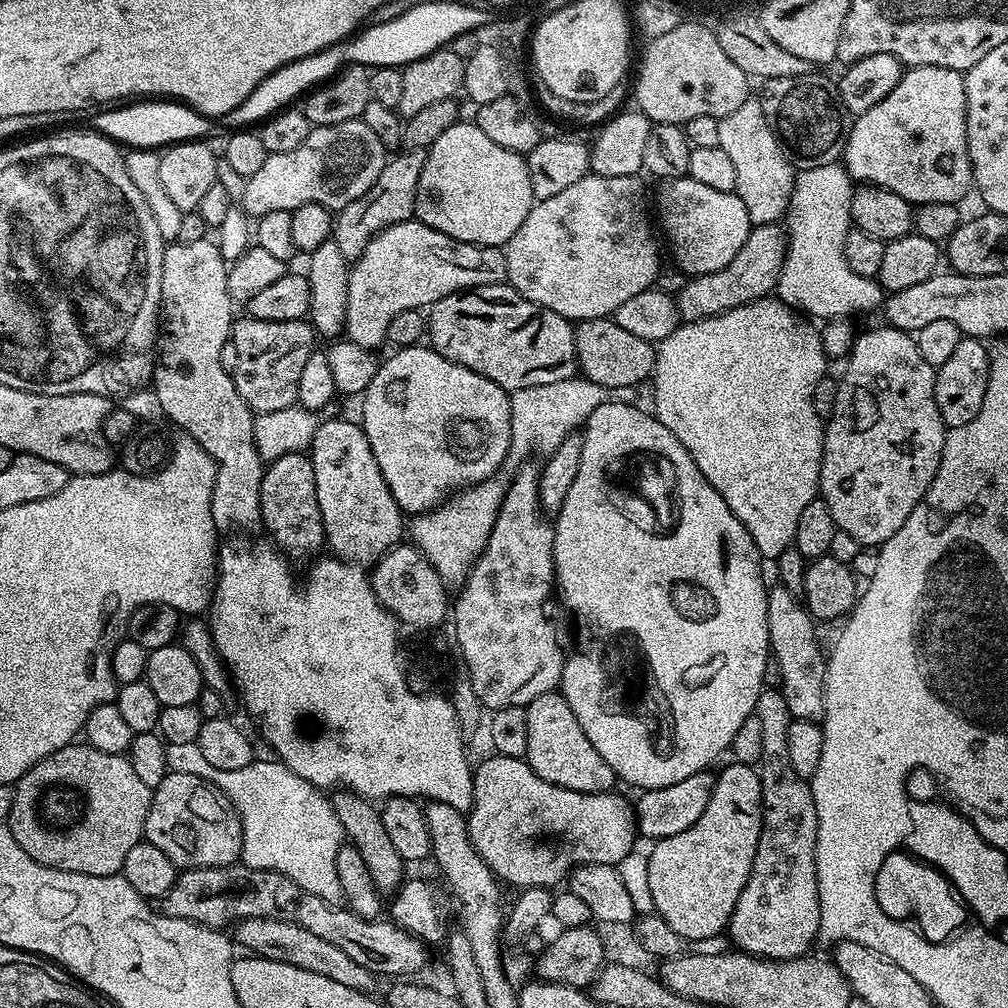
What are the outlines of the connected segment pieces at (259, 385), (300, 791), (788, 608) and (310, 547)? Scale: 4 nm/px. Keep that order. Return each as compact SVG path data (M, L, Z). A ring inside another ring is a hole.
M244 314L232 325L230 342L238 350L238 370L232 372L232 380L236 384L238 394L252 408L253 413L269 412L270 410L286 410L291 404L297 403L298 378L305 369L306 360L314 351L314 329L307 319L291 320L290 322L266 322Z
M185 742L183 746L169 744L168 770L194 774L224 793L244 825L240 860L247 868L282 874L290 878L290 882L298 882L302 890L322 898L322 902L345 903L334 870L334 858L338 858L338 850L346 837L331 799L321 789L298 778L294 770L275 758L253 759L252 764L242 766L242 770L214 770L196 742Z
M779 586L768 589L766 598L768 615L768 647L774 668L780 671L778 687L784 693L786 706L790 706L793 720L823 721L824 670L826 656L816 645L817 621L801 602L797 593Z
M302 452L286 454L265 467L260 491L260 518L263 531L268 531L275 547L289 557L315 557L321 551L319 548L325 547L324 523L318 506L311 455Z

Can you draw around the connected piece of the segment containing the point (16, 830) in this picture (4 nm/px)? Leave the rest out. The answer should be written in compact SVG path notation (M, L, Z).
M73 742L42 758L42 762L16 781L14 806L10 806L6 827L12 831L14 843L22 846L22 850L42 866L87 876L115 876L123 873L130 849L144 840L153 791L146 782L139 780L127 755L105 754L86 742Z

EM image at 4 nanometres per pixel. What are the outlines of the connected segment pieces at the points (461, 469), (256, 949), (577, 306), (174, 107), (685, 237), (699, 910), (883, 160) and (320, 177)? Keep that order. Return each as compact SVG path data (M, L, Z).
M431 346L396 348L393 353L381 363L374 382L362 393L362 427L394 502L405 514L419 514L437 508L457 490L493 479L499 473L496 471L512 451L512 401L502 386L466 370L466 366L458 366L458 362L450 362L450 358L442 358Z
M246 918L237 920L231 932L233 938L244 947L245 953L298 966L302 970L310 970L310 974L322 974L322 978L342 982L342 986L350 986L350 990L365 994L375 993L378 983L375 972L354 962L354 958L348 957L338 946L318 938L312 931L305 930L302 926L294 926L294 922L282 922L278 918Z
M589 174L578 178L574 186L554 194L554 198L535 201L530 214L526 214L526 222L518 226L503 249L508 267L507 283L530 302L554 310L554 314L562 314L573 322L611 317L622 302L653 287L662 271L660 248L644 217L644 200L636 182L636 176L606 178Z
M156 98L151 102L128 102L123 106L112 106L97 112L100 113L93 118L91 127L101 136L132 148L156 150L161 146L183 144L185 140L204 140L212 132L213 121L203 112L183 102L169 102L164 98Z
M689 175L680 176L677 180L665 180L659 187L656 208L660 211L664 236L676 259L673 260L675 267L689 278L722 270L722 266L726 266L726 262L742 250L742 242L746 242L754 227L742 198L735 192L714 190L703 182L694 182Z
M728 762L720 773L715 773L710 802L706 802L702 818L690 830L682 830L682 834L655 841L652 853L647 853L655 914L684 939L698 940L723 933L738 894L746 886L763 828L759 771L750 764Z
M942 66L909 67L898 86L870 110L851 121L842 163L853 181L876 184L898 194L913 206L930 202L956 204L973 187L972 167L966 146L966 86L961 73Z
M364 119L338 122L334 126L313 127L311 134L295 150L274 154L262 162L258 174L247 177L242 207L259 218L274 210L293 212L298 206L321 204L333 210L346 207L354 198L362 198L382 174L390 159L382 138L366 126Z

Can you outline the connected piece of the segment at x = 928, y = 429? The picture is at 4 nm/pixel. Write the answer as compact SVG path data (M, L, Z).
M883 327L872 328L869 332L862 333L861 336L859 333L852 341L852 351L846 357L846 363L848 365L844 368L844 377L839 377L836 385L834 410L826 420L824 453L822 454L822 462L820 463L819 495L822 497L826 507L830 510L837 529L843 535L845 532L850 539L857 540L860 544L873 544L873 546L884 544L891 536L898 534L898 530L902 530L902 522L906 522L906 518L910 518L914 506L918 506L918 502L924 497L926 490L934 482L934 478L938 474L938 466L942 458L944 437L946 435L946 425L942 417L938 414L938 402L934 402L936 369L930 366L930 362L926 362L926 358L922 358L922 354L918 354L916 341L909 333L902 331L901 328Z

